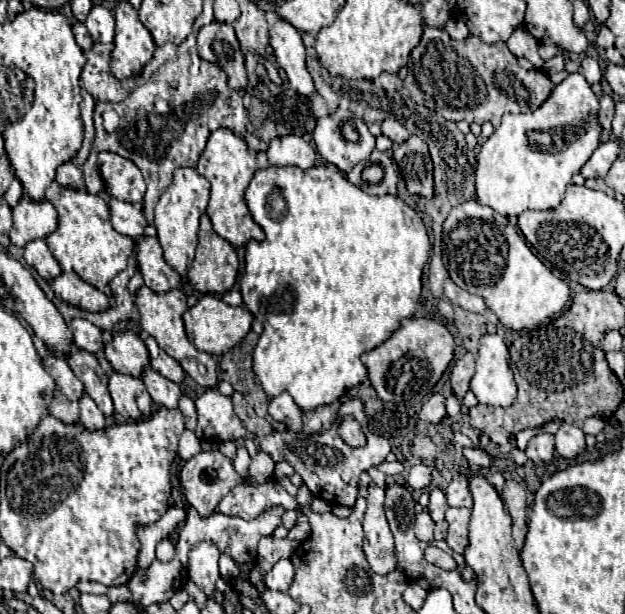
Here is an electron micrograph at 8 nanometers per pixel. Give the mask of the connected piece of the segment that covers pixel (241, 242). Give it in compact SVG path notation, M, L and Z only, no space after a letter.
M219 128L219 130L211 132L207 146L197 162L197 172L211 182L211 200L207 206L207 216L211 218L215 232L219 236L223 236L223 240L227 240L233 248L245 246L251 238L257 242L265 240L263 230L253 222L249 208L245 204L245 198L243 198L243 190L247 188L255 170L257 170L255 152L251 152L247 148L243 138L235 136L227 128Z

